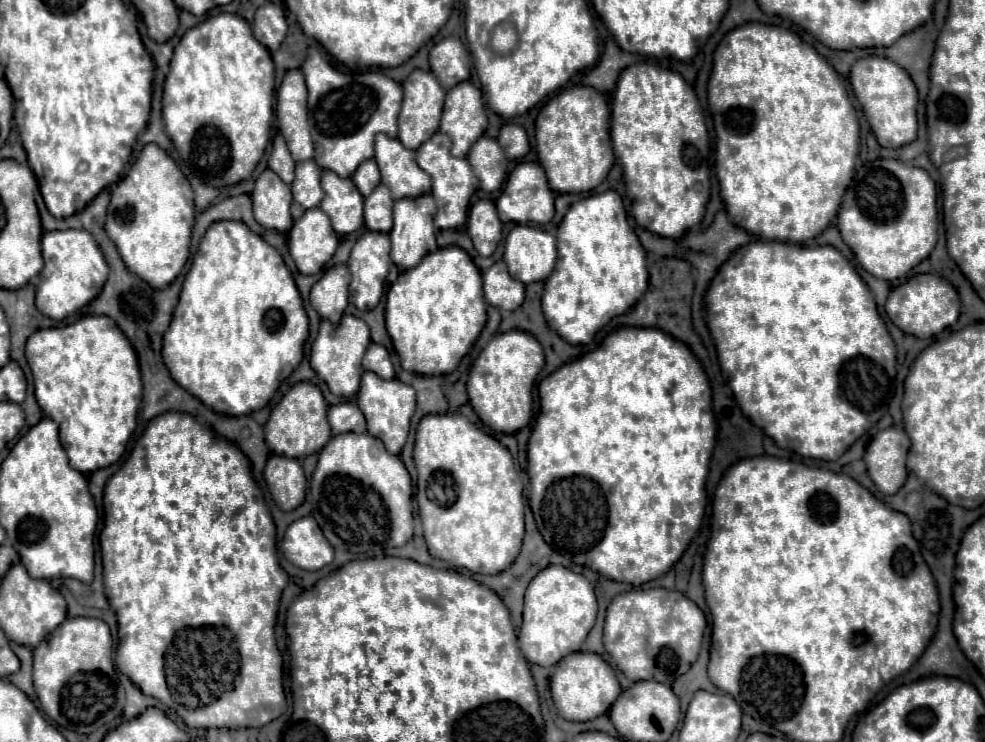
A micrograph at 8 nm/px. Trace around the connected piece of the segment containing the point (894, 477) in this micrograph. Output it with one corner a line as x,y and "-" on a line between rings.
889,427
879,431
865,451
865,465
867,473
873,479
875,487
885,493
893,495
901,489
907,479
907,459
909,451
909,437
903,427

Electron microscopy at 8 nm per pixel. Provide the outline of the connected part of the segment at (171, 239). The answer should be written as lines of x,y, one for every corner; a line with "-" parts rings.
149,143
127,175
113,185
105,231
117,245
127,269
155,289
163,289
181,273
189,259
193,215
195,205
189,181
159,145

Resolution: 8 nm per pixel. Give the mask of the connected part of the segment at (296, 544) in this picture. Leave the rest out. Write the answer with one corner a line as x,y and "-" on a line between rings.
313,517
297,519
287,527
281,553
287,561
307,571
319,571
333,561
333,547
325,541

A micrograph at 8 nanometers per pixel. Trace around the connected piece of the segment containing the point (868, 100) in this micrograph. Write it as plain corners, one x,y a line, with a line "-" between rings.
865,57
851,67
851,85
855,97
863,105
871,129
875,127
875,137
881,147
901,147
917,137
915,109
919,97
917,87
905,69
883,57

